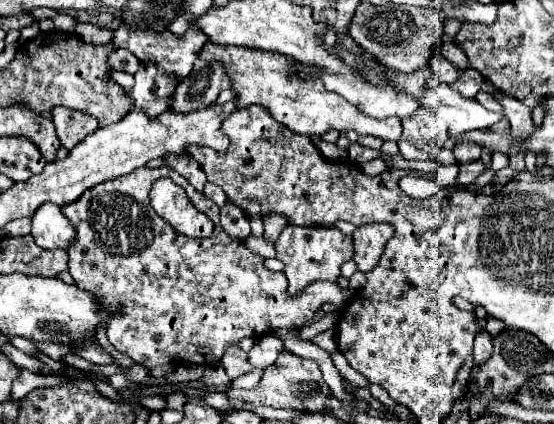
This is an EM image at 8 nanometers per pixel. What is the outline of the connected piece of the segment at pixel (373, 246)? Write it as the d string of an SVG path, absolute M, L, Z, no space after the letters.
M370 223L370 225L356 227L352 235L354 249L356 249L354 261L360 271L366 273L368 269L372 269L372 265L376 265L386 241L392 235L394 235L394 225L390 223Z

